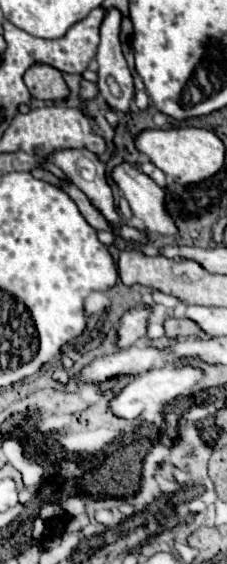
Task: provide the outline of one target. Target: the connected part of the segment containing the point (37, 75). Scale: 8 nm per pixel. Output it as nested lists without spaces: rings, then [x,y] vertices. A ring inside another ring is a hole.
[[[33,64],[25,72],[25,86],[29,88],[31,96],[37,100],[57,100],[69,94],[69,88],[61,72],[45,64]]]

